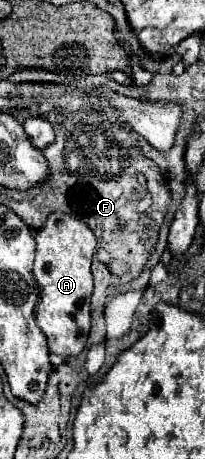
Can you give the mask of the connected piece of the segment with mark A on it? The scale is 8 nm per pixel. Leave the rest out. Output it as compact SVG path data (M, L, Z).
M56 211L46 223L34 231L36 261L34 277L40 287L40 299L34 309L36 325L48 339L48 349L54 355L70 357L84 351L90 331L90 297L92 297L92 255L96 249L94 231L80 219Z

